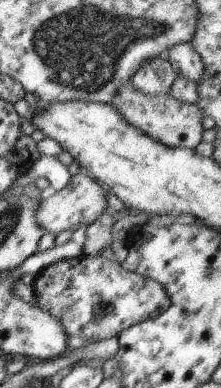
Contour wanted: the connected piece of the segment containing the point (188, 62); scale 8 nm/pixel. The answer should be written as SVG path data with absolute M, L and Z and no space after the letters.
M189 42L176 43L165 52L167 62L174 67L177 75L182 75L184 79L200 81L202 75L202 61L200 56L194 51Z

